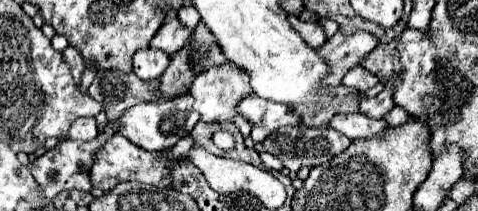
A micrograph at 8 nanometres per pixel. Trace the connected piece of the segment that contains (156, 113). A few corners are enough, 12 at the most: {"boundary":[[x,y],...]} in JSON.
{"boundary":[[193,98],[141,102],[117,134],[143,150],[173,148],[197,124]]}

